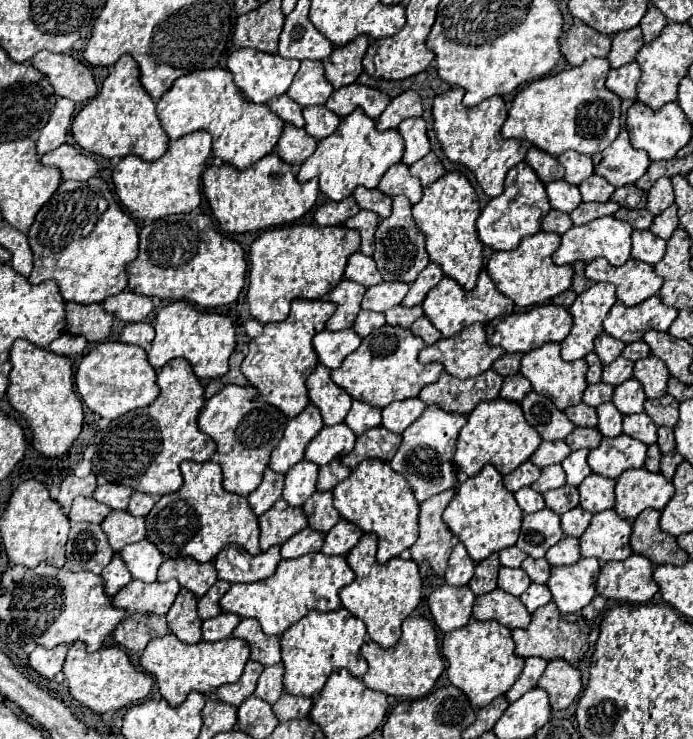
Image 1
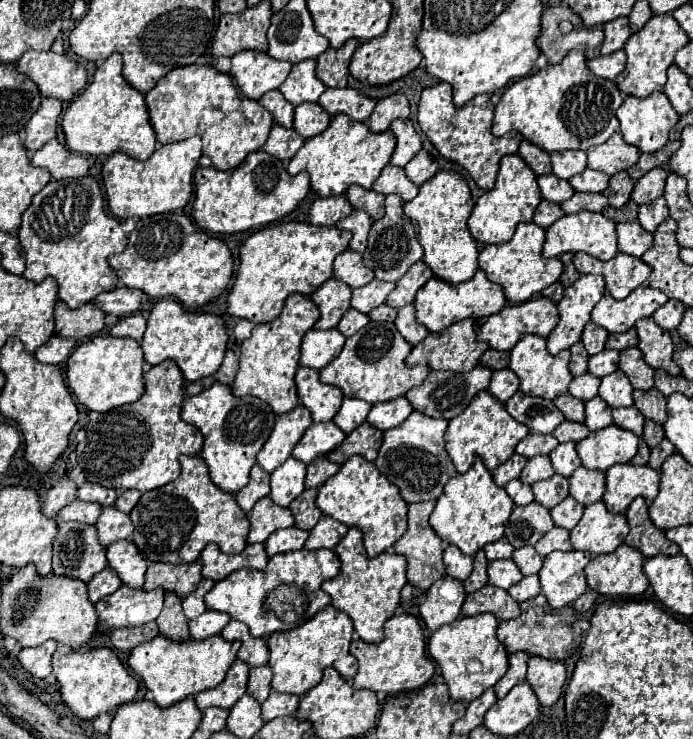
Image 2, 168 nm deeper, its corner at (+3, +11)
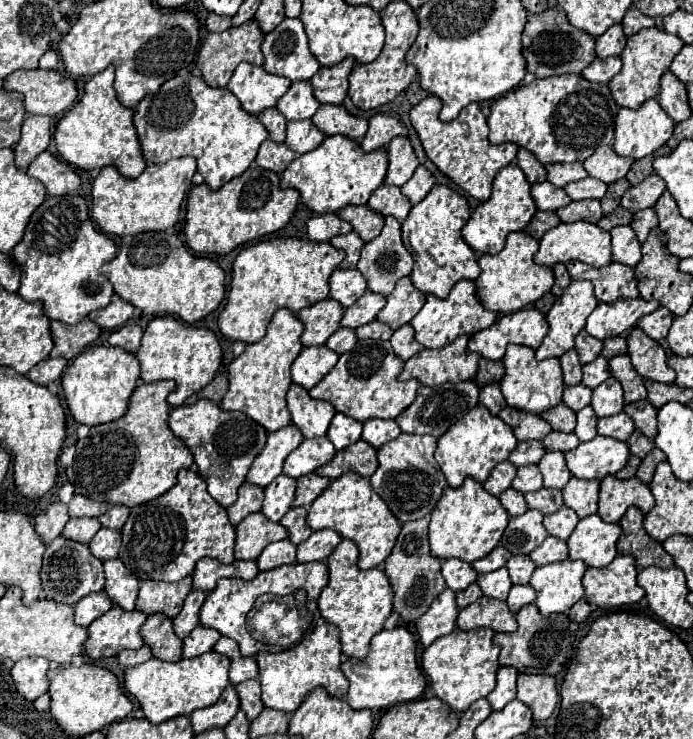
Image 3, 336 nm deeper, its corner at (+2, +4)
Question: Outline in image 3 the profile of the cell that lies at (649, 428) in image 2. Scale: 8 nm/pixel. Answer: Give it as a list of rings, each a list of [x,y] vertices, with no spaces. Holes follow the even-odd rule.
[[[634,431],[634,433],[630,435],[630,439],[626,441],[626,445],[628,445],[630,453],[636,455],[636,457],[640,457],[640,459],[654,449],[654,443],[652,443],[646,435],[642,435],[640,431]]]

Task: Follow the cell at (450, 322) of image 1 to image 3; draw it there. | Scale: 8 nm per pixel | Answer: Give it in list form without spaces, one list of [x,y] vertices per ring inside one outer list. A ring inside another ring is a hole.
[[[458,281],[450,295],[446,299],[438,299],[436,295],[428,295],[424,307],[418,311],[418,315],[410,321],[414,327],[416,341],[426,349],[438,349],[442,345],[452,343],[458,335],[474,335],[486,327],[490,327],[496,321],[498,315],[484,309],[476,297],[476,285],[474,281]]]

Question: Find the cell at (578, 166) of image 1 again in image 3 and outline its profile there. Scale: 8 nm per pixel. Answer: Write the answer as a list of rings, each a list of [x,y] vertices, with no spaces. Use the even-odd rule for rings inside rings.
[[[552,163],[546,165],[546,171],[548,171],[548,181],[556,187],[566,187],[572,181],[580,181],[588,177],[582,163]]]

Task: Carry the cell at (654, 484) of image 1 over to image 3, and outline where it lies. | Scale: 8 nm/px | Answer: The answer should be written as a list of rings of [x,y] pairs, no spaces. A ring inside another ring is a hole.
[[[604,477],[600,481],[600,499],[598,515],[608,523],[618,523],[628,507],[638,507],[642,513],[648,513],[654,507],[654,497],[650,487],[634,477],[616,479]]]

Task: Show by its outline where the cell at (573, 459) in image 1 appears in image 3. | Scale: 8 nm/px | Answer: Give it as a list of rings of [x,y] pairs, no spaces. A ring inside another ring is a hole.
[[[546,451],[538,467],[544,477],[544,487],[550,487],[550,489],[564,489],[564,485],[572,477],[566,467],[564,455],[560,451]]]

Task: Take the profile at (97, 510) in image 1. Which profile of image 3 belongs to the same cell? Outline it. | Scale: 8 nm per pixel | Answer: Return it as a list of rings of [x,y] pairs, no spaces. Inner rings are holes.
[[[70,519],[62,531],[66,539],[78,541],[78,543],[90,543],[94,535],[100,531],[100,521],[98,519]]]

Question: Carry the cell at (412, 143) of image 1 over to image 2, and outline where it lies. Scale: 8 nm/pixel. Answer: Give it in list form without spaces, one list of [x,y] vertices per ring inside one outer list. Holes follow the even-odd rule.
[[[409,118],[407,120],[393,120],[391,132],[397,136],[397,146],[391,156],[391,164],[403,168],[421,150],[421,138]]]

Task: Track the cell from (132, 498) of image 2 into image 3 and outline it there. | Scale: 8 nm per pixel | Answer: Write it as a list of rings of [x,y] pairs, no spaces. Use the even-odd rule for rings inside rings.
[[[112,505],[104,515],[98,517],[98,521],[108,529],[120,529],[128,519],[128,507],[124,505]]]

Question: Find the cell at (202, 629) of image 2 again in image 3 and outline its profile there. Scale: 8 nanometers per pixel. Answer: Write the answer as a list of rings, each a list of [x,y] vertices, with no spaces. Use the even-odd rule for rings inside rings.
[[[198,625],[188,637],[182,639],[182,657],[190,659],[190,657],[198,657],[206,651],[210,651],[214,647],[214,643],[220,639],[220,633],[208,627]]]

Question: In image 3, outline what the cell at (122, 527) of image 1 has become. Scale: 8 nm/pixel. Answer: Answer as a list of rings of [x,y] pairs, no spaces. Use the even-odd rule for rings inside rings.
[[[102,527],[94,541],[90,541],[90,551],[94,557],[98,557],[100,561],[108,561],[108,559],[116,559],[118,551],[120,551],[120,531],[114,531],[114,529],[106,529]]]

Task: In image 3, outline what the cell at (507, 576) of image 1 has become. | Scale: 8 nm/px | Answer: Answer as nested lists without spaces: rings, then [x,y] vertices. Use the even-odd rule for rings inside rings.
[[[504,567],[498,569],[498,571],[492,571],[488,575],[478,575],[476,583],[486,597],[492,597],[492,599],[498,599],[498,601],[506,601],[506,595],[512,587],[510,575]]]

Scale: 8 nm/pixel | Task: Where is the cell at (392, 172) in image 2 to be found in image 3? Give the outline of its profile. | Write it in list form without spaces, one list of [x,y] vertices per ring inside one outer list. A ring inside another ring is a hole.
[[[380,185],[368,199],[368,207],[384,217],[392,215],[396,217],[400,223],[408,217],[408,211],[410,211],[410,203],[406,197],[402,197],[400,189],[398,187],[392,187],[392,185]]]

